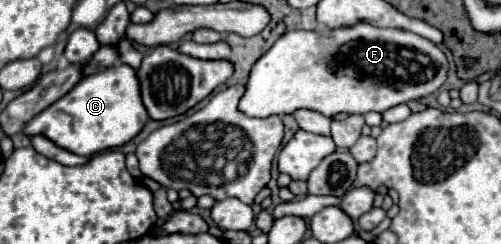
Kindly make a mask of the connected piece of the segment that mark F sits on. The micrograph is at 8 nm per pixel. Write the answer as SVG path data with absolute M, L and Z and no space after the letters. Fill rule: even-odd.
M357 23L343 29L325 31L289 31L251 67L239 111L249 117L267 119L271 115L293 115L297 109L319 111L325 117L339 113L383 113L395 105L435 93L447 79L447 59L441 49L425 37L405 29L381 29L369 23Z

